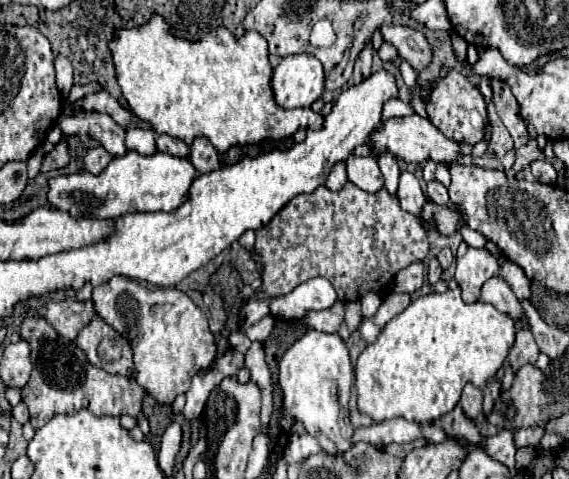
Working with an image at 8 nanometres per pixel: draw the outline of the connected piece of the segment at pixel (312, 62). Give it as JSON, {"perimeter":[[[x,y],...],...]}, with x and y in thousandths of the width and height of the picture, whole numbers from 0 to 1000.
{"perimeter":[[[548,113],[503,117],[478,159],[482,205],[496,225],[545,225],[569,192],[569,142]]]}

